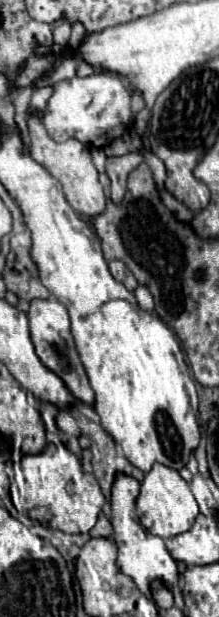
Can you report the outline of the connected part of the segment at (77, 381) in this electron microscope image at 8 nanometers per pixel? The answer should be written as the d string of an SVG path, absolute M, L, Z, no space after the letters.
M55 298L31 300L31 308L29 308L27 316L29 316L31 340L33 340L35 348L37 348L37 356L41 358L41 362L67 384L67 388L71 390L71 394L77 400L81 400L85 404L93 404L93 390L89 386L85 368L83 368L83 364L79 360L79 354L75 350L75 342L73 342L73 336L71 336L71 330L69 330L67 308L61 302L57 302Z

